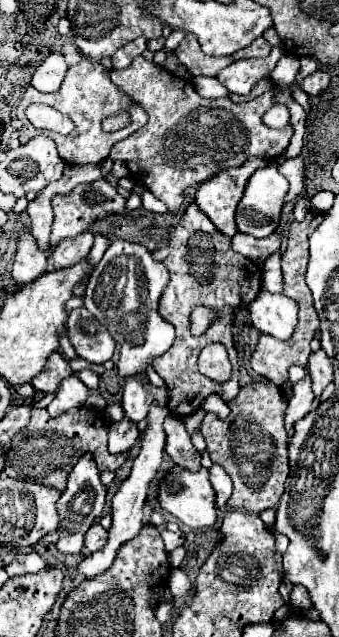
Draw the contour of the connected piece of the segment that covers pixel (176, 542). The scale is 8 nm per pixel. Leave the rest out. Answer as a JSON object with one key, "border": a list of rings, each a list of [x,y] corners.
{"border":[[[160,526],[160,534],[162,534],[162,540],[164,540],[166,552],[172,552],[174,548],[178,548],[178,546],[184,544],[182,532],[170,532],[170,530],[166,530],[166,526]]]}

